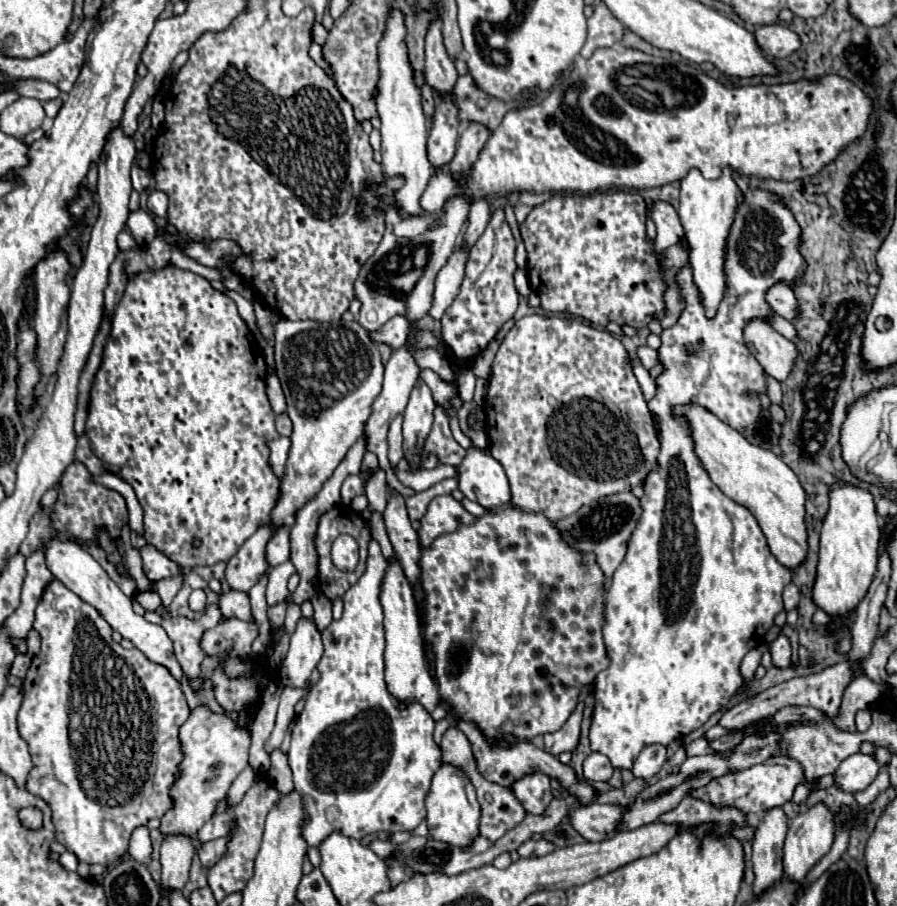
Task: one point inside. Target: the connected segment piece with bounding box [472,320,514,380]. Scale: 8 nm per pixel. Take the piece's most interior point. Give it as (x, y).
(483, 367)

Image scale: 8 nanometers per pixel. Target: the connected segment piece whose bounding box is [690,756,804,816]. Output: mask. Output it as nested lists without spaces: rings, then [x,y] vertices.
[[[772,756],[762,764],[750,766],[748,770],[728,772],[720,778],[714,778],[702,788],[690,790],[690,794],[692,798],[698,798],[718,808],[726,804],[730,808],[738,808],[746,816],[762,816],[766,810],[782,806],[784,802],[792,800],[794,788],[802,778],[804,778],[804,770],[800,770],[798,762],[792,762],[790,758],[784,758],[784,756]]]

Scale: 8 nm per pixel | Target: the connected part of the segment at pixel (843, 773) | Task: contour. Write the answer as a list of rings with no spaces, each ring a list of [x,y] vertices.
[[[854,754],[852,758],[846,758],[836,774],[834,774],[834,786],[848,794],[856,794],[860,790],[866,790],[866,786],[872,784],[872,780],[878,774],[878,762],[874,756],[866,754]]]

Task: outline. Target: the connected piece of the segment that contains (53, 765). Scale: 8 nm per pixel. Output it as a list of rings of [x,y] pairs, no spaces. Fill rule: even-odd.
[[[50,580],[36,610],[34,610],[34,628],[40,632],[42,638],[42,650],[36,658],[32,658],[32,664],[28,668],[28,674],[22,682],[22,708],[18,712],[18,732],[20,736],[28,742],[30,754],[34,768],[28,776],[26,790],[34,794],[36,798],[42,798],[50,810],[52,810],[52,824],[56,828],[56,840],[72,854],[76,854],[78,862],[86,864],[102,864],[110,866],[118,862],[126,850],[128,850],[128,840],[130,834],[136,826],[146,824],[150,818],[162,818],[170,808],[172,808],[172,798],[168,798],[168,786],[172,786],[172,778],[176,778],[176,770],[180,764],[180,740],[178,740],[178,730],[186,722],[190,710],[184,700],[180,682],[170,674],[170,670],[162,664],[156,664],[148,660],[140,650],[126,650],[118,642],[112,640],[112,628],[110,624],[102,618],[102,614],[84,602],[80,596],[76,596],[72,590],[68,590],[60,580]]]

